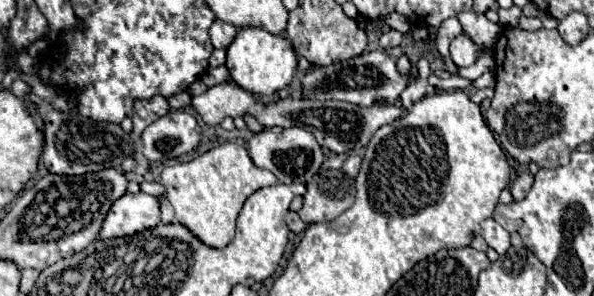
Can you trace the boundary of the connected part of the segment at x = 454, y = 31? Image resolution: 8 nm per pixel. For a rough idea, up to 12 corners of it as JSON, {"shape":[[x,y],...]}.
{"shape":[[457,17],[439,25],[435,43],[443,57],[449,55],[451,39],[461,35]]}

